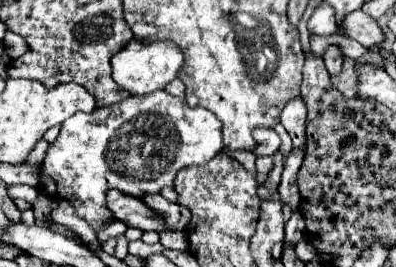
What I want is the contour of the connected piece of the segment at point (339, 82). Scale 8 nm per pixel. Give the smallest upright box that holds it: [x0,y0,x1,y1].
[332,57,358,97]

